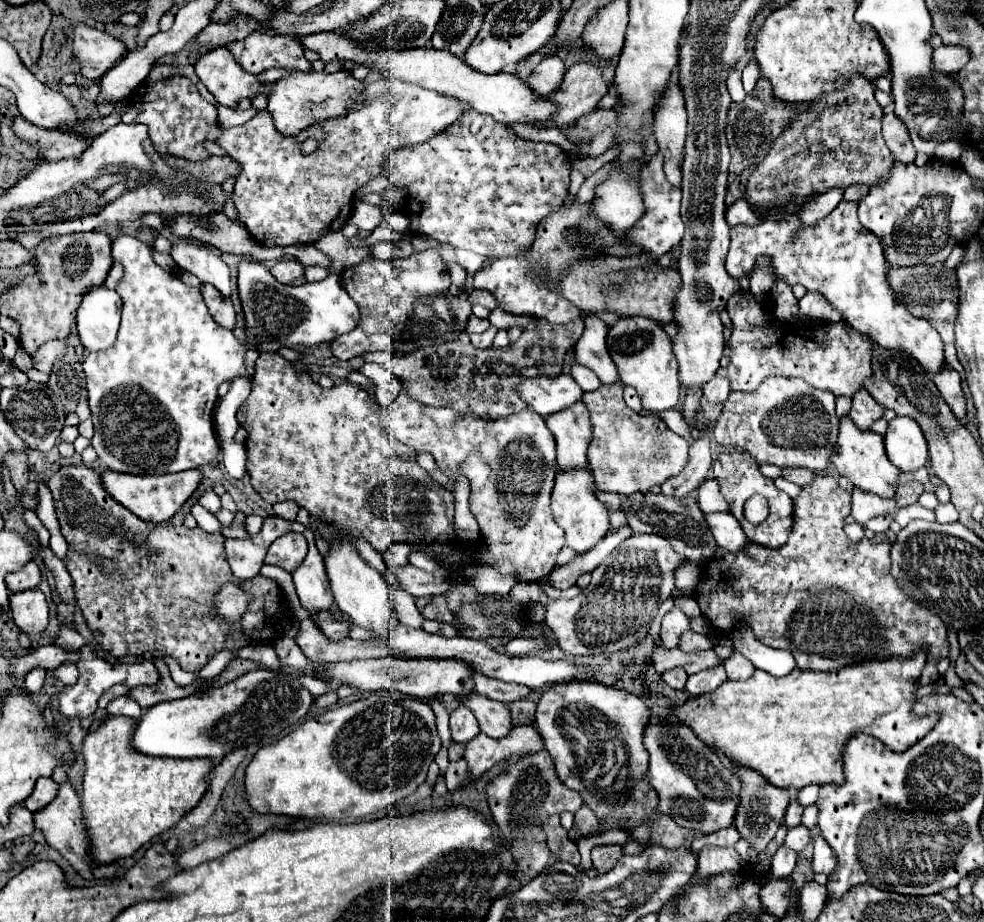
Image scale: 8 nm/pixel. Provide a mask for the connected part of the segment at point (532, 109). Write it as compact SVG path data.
M331 31L329 33L315 33L315 35L307 35L307 37L299 37L299 39L301 39L301 43L307 49L317 51L319 57L325 63L329 63L333 59L339 59L339 61L349 59L349 61L363 63L365 67L377 69L377 71L381 71L385 75L393 75L393 77L397 77L401 81L415 83L419 87L437 91L441 95L465 101L475 111L487 113L499 123L533 123L533 121L547 123L549 117L555 113L555 105L553 103L543 101L539 97L533 97L533 93L527 87L527 83L519 81L515 75L507 75L507 73L483 75L483 73L471 69L469 65L465 65L461 57L457 57L457 55L453 55L449 51L437 51L437 49L395 51L395 49L387 49L387 51L369 53L365 49L359 49L355 43L351 43L343 35L337 35L337 33L331 33Z

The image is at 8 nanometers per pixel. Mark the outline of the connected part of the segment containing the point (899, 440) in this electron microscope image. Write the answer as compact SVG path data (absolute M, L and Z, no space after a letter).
M895 417L885 433L885 451L893 465L903 473L917 471L927 465L929 449L923 431L911 417Z

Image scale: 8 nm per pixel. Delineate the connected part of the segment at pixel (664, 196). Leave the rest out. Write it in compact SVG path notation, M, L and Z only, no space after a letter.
M657 153L649 161L649 165L643 167L643 199L647 205L647 213L641 217L639 223L635 223L635 229L631 229L631 243L641 245L651 257L659 259L663 253L667 253L673 245L681 243L683 239L683 221L681 221L681 189L675 189L665 173L663 173L663 155Z

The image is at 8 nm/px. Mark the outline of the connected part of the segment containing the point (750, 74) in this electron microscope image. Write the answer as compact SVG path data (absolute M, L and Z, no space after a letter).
M751 61L745 69L743 69L743 87L747 93L753 91L755 83L761 79L761 73L759 73L759 67L755 65L755 61Z

